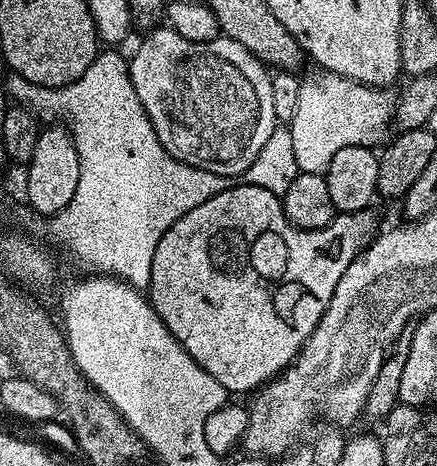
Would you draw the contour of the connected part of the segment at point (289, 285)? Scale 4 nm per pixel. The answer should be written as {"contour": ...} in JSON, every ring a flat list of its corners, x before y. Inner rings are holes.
{"contour":[[239,181,229,189,217,193,217,197,209,197,197,209,189,209,185,217,181,217,167,230,165,237,157,245,157,253,153,253,153,267,151,269,151,285,149,288,149,298,151,308,161,317,161,321,173,333,173,337,209,373,218,383,227,390,228,393,235,391,254,392,256,389,268,383,275,376,280,375,288,365,299,355,300,349,307,338,317,329,317,321,325,313,325,309,330,305,333,297,333,289,337,289,337,281,341,281,341,273,349,269,349,265,359,256,359,252,375,238,377,226,375,227,374,210,356,211,354,213,336,214,335,220,329,225,325,225,316,231,301,231,291,224,283,212,283,201,280,196,269,193,269,189,261,189,257,185]]}

